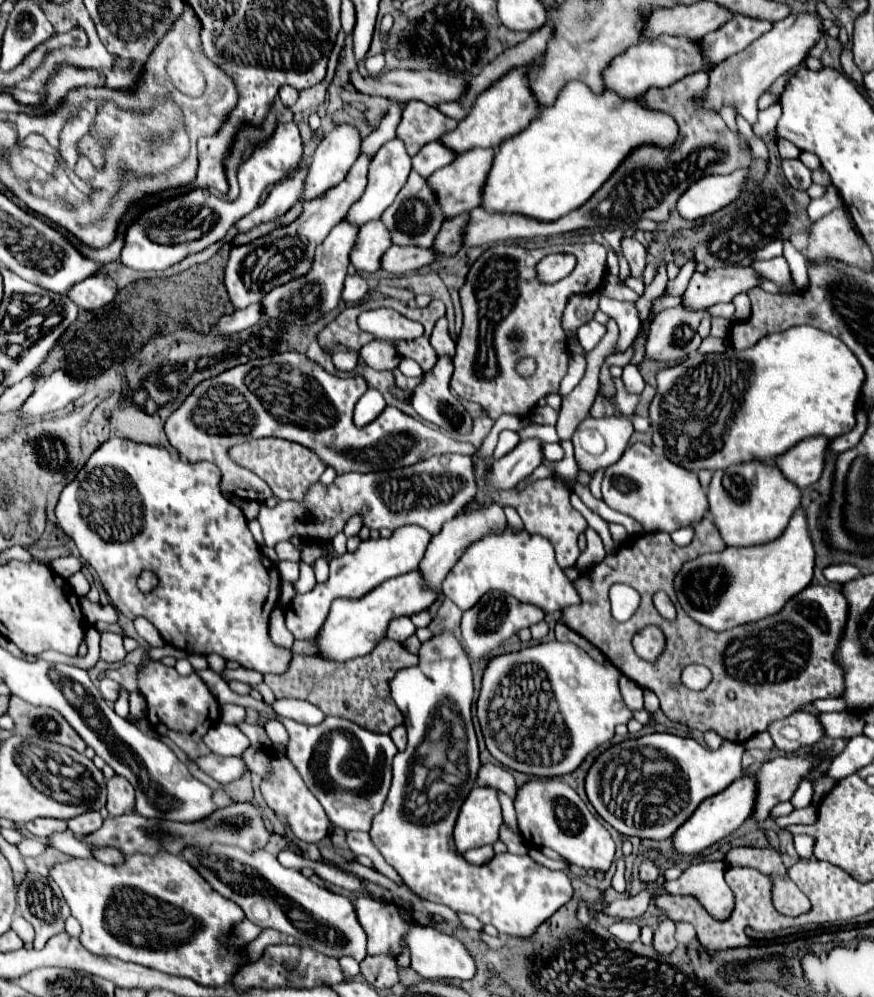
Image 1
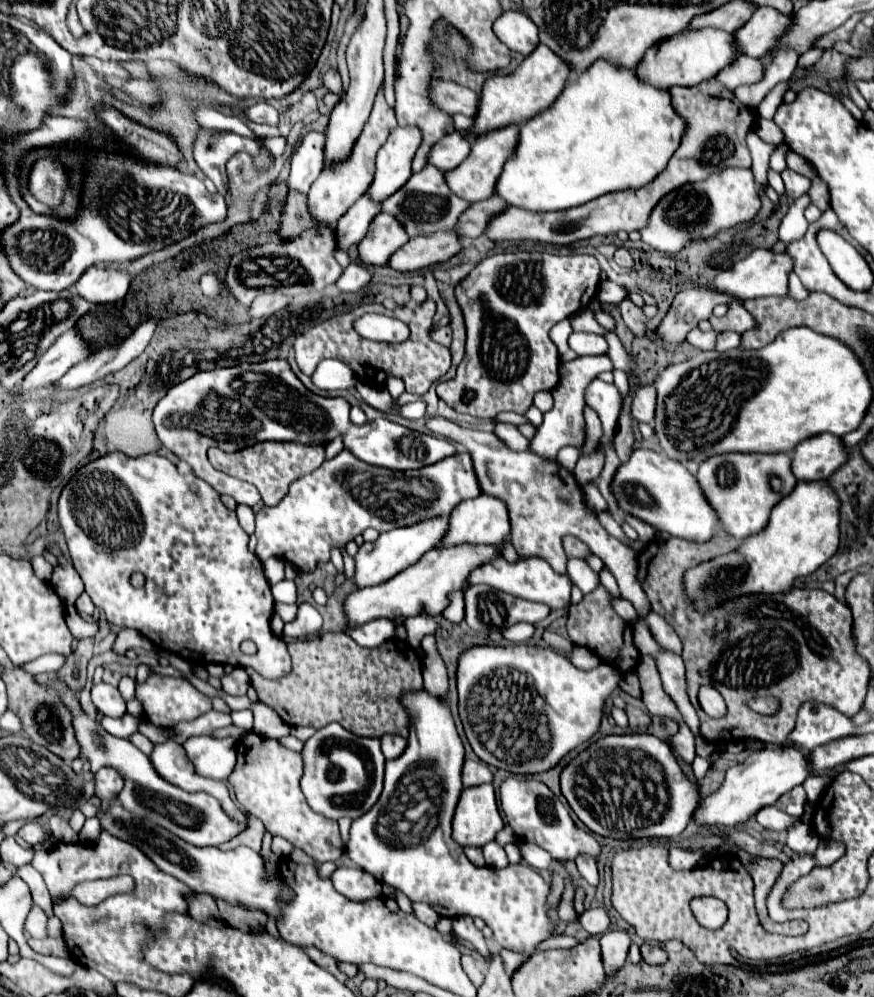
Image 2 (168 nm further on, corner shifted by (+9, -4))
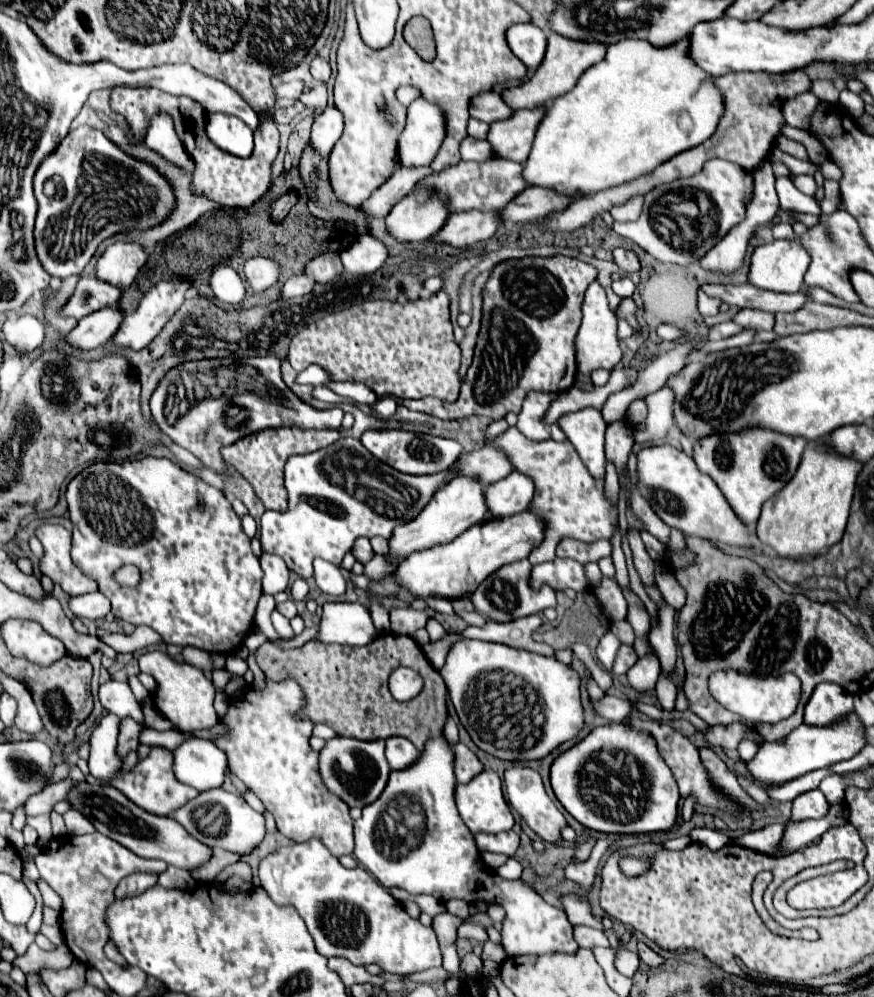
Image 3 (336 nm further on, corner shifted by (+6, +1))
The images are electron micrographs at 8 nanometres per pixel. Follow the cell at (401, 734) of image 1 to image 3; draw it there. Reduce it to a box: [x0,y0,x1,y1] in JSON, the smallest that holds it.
[385,738,421,770]

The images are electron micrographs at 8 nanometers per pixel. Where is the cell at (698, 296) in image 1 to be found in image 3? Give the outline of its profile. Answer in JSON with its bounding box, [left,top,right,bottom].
[749,240,811,292]

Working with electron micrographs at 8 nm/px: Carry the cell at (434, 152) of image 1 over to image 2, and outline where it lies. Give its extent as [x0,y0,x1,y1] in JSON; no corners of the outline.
[428,131,470,171]

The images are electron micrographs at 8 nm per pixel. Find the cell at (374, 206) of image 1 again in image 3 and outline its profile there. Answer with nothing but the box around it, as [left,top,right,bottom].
[399,98,445,166]

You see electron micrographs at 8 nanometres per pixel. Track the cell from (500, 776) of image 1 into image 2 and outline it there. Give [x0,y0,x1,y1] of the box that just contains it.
[462,759,494,787]

